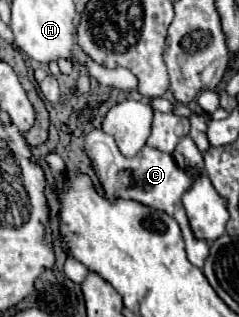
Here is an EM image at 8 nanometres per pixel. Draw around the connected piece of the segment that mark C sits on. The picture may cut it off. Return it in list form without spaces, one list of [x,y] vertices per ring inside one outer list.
[[[101,129],[91,131],[85,137],[85,151],[87,151],[89,159],[93,161],[95,173],[99,177],[99,183],[101,183],[105,195],[109,199],[133,199],[133,201],[139,201],[143,205],[149,205],[153,209],[159,209],[159,211],[165,211],[167,215],[171,215],[181,227],[181,233],[183,233],[183,239],[185,239],[185,245],[187,245],[187,259],[195,267],[201,269],[207,255],[209,255],[209,245],[205,241],[197,241],[193,237],[191,227],[189,227],[181,197],[183,197],[183,193],[187,193],[191,189],[193,181],[191,181],[189,175],[185,175],[183,169],[177,167],[173,155],[145,145],[135,157],[127,159],[119,153],[115,139],[111,135],[103,133]]]

